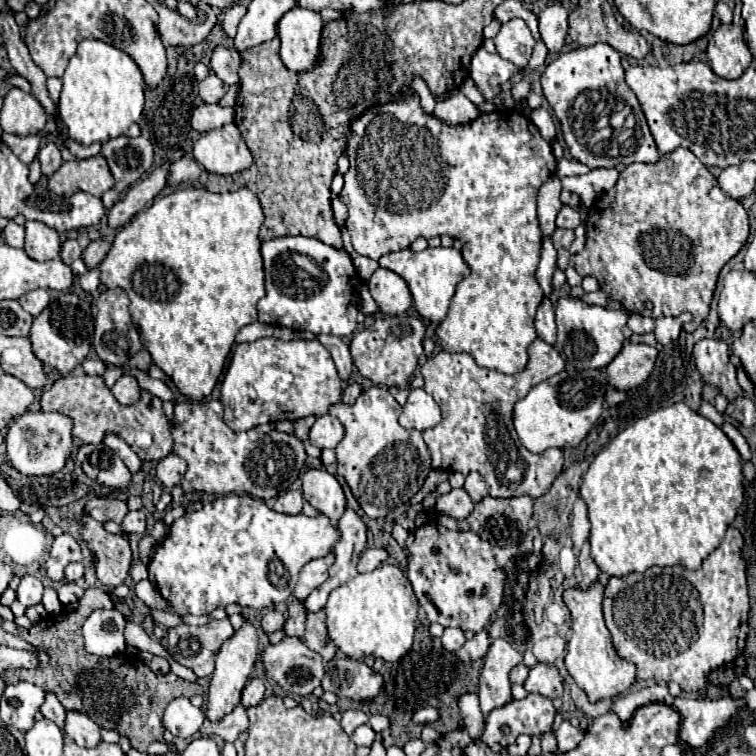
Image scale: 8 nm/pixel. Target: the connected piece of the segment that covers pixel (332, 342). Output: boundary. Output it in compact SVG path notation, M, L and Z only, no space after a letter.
M317 335L317 341L331 353L341 379L349 381L353 371L353 359L351 359L349 347L341 341L341 337L335 337L335 335Z

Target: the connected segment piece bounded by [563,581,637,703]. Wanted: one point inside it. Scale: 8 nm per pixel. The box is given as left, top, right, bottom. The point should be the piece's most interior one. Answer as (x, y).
(591, 660)

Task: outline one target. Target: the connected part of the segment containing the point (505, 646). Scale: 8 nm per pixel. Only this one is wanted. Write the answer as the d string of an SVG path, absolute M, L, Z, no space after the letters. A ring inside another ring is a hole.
M505 639L491 641L489 651L483 657L483 671L479 677L479 699L483 715L511 701L509 671L519 661L521 653L517 653Z

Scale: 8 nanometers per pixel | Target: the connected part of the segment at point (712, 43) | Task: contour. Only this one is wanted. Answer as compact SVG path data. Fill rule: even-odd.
M721 25L707 45L707 59L715 75L723 79L739 79L749 67L753 55L743 39L743 31L735 25Z

